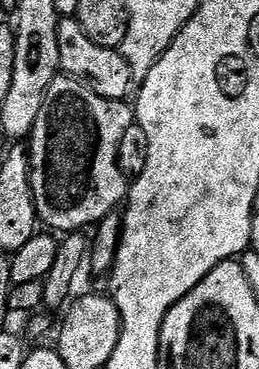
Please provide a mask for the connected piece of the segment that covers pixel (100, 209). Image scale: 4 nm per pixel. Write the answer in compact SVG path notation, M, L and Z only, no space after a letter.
M59 75L47 87L43 99L43 111L28 138L29 162L31 163L31 187L37 208L37 216L42 226L68 235L88 230L112 214L127 197L127 176L120 167L120 143L127 129L135 124L135 109L128 100L108 101L90 89L84 81L68 75Z

